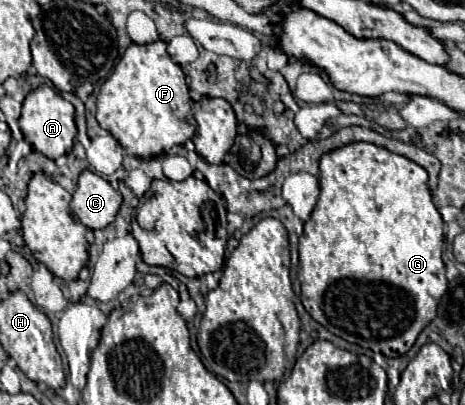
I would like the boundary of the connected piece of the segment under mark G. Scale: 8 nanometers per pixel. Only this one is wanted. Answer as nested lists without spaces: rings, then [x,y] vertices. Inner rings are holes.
[[[351,143],[351,145],[339,147],[339,149],[321,157],[319,185],[321,185],[319,201],[317,201],[309,221],[305,221],[305,231],[299,239],[299,273],[297,273],[297,279],[301,283],[301,303],[303,303],[305,311],[317,323],[321,323],[327,331],[331,331],[333,335],[343,337],[345,341],[361,345],[361,347],[371,349],[375,353],[383,353],[387,357],[401,357],[403,353],[407,353],[411,349],[411,345],[415,343],[421,329],[433,321],[439,299],[447,291],[445,265],[441,259],[445,223],[443,223],[437,207],[433,205],[433,199],[431,199],[431,193],[427,187],[427,171],[421,165],[413,163],[411,159],[397,155],[397,153],[391,153],[383,147],[377,147],[371,143]]]

